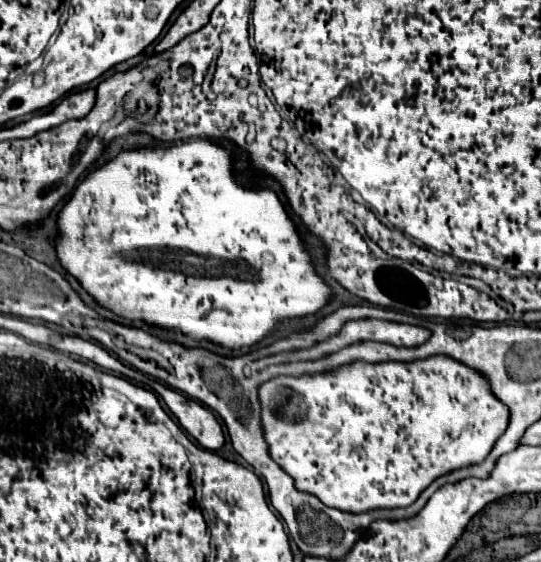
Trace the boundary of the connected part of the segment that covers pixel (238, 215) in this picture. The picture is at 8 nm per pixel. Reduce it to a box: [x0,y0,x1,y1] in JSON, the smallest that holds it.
[57,139,331,349]

